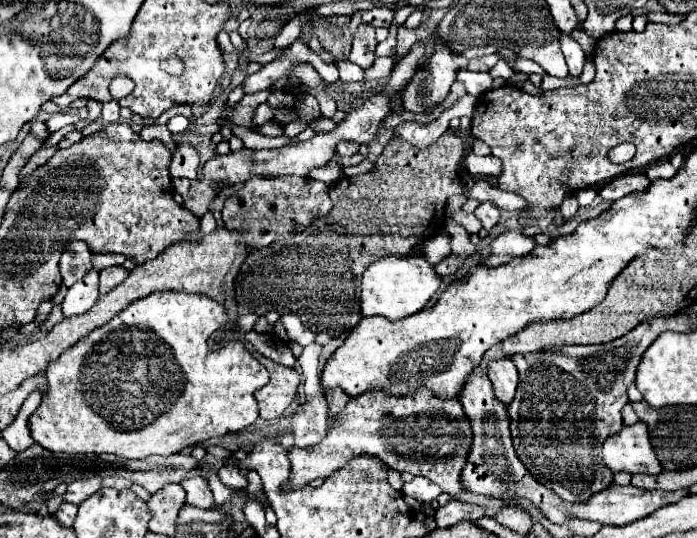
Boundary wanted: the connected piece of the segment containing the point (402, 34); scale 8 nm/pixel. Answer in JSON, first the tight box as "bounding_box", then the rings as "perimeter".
{"bounding_box":[394,24,416,60],"perimeter":[[[404,24],[398,26],[398,32],[396,32],[396,52],[394,52],[394,60],[400,60],[408,50],[410,46],[416,42],[416,30],[414,28],[406,28]]]}

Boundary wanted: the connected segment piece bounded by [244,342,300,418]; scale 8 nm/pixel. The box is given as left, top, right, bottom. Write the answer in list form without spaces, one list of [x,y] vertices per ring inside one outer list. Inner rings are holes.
[[[247,342],[244,344],[254,358],[266,366],[266,370],[270,372],[270,382],[254,394],[258,400],[258,408],[260,408],[260,418],[278,418],[296,398],[300,374],[294,368],[274,363],[255,351]]]

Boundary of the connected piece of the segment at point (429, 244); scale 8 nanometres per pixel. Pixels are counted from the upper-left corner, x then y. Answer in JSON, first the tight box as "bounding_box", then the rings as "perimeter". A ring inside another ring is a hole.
{"bounding_box":[422,232,450,264],"perimeter":[[[444,232],[432,236],[430,240],[424,242],[424,250],[422,256],[428,264],[438,264],[446,254],[450,254],[450,240]]]}

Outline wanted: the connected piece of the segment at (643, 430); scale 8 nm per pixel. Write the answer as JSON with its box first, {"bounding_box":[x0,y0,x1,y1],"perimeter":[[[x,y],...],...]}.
{"bounding_box":[602,422,660,474],"perimeter":[[[644,422],[632,426],[622,426],[620,432],[608,436],[602,444],[604,464],[612,472],[630,472],[630,474],[656,474],[660,464],[652,452],[648,440],[648,428]]]}

